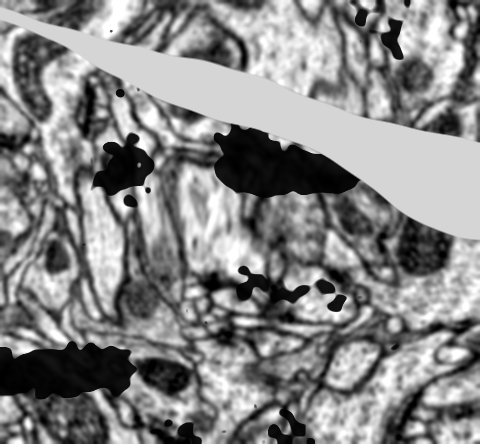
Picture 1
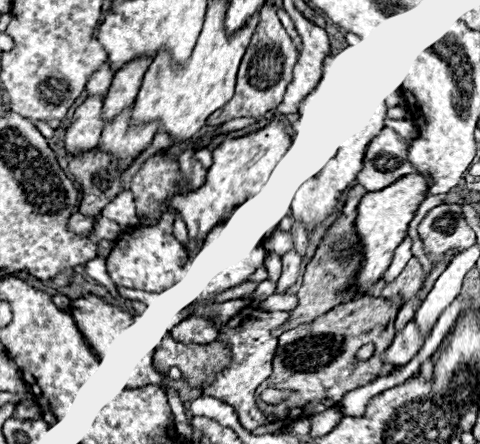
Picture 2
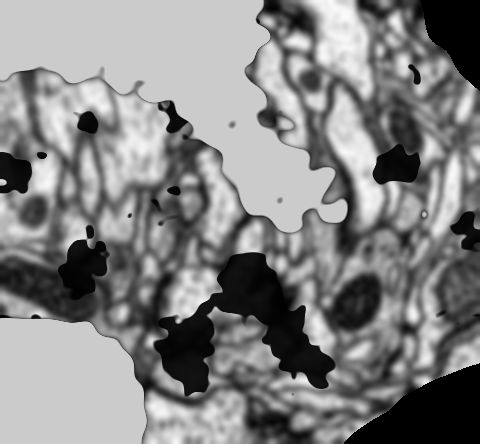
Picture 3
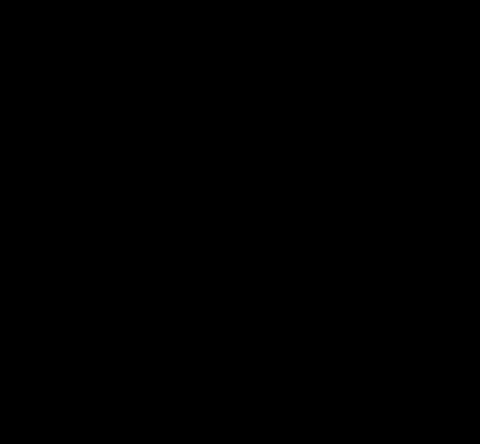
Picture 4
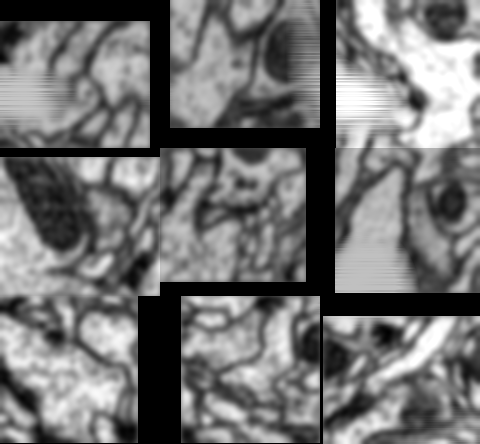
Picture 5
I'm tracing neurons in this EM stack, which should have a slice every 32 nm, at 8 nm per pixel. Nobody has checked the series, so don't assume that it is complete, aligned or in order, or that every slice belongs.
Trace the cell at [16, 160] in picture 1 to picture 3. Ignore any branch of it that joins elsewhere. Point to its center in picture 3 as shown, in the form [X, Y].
[391, 40]

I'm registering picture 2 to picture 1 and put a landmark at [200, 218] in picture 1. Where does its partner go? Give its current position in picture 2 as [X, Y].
[253, 164]

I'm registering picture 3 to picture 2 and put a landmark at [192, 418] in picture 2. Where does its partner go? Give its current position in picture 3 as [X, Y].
[279, 394]

